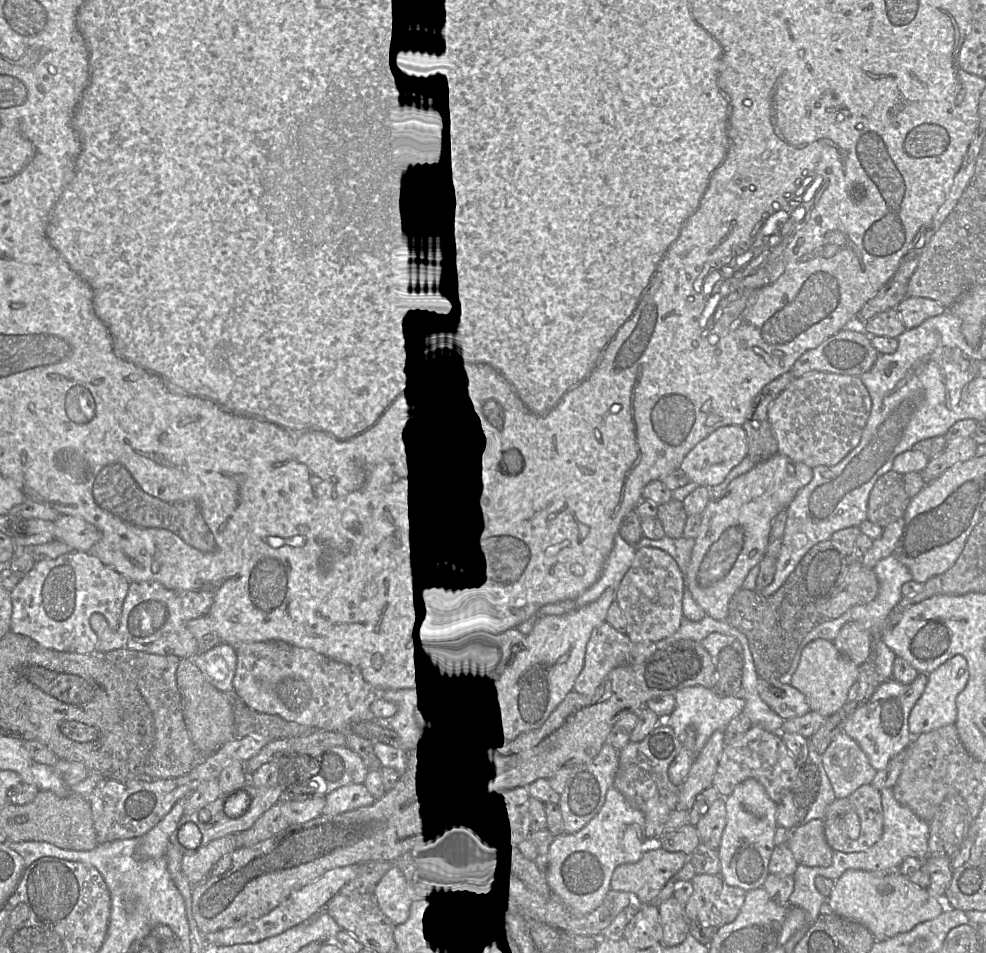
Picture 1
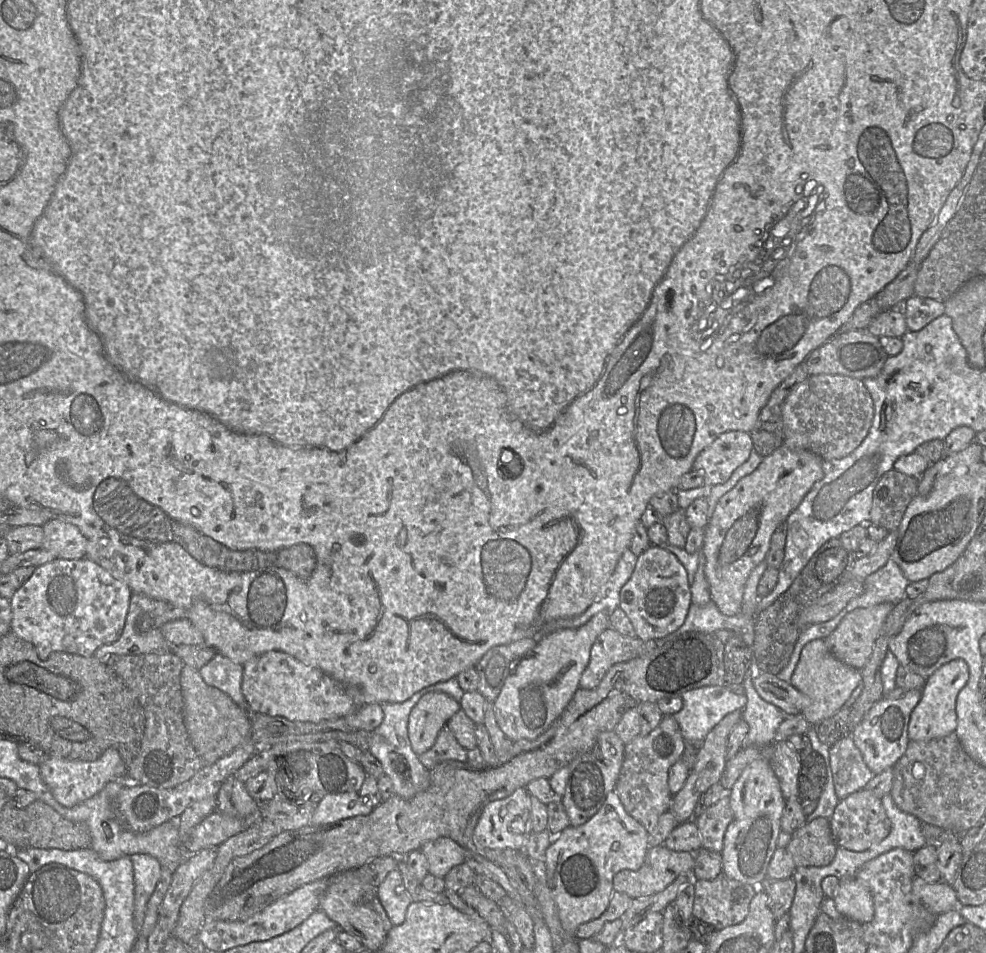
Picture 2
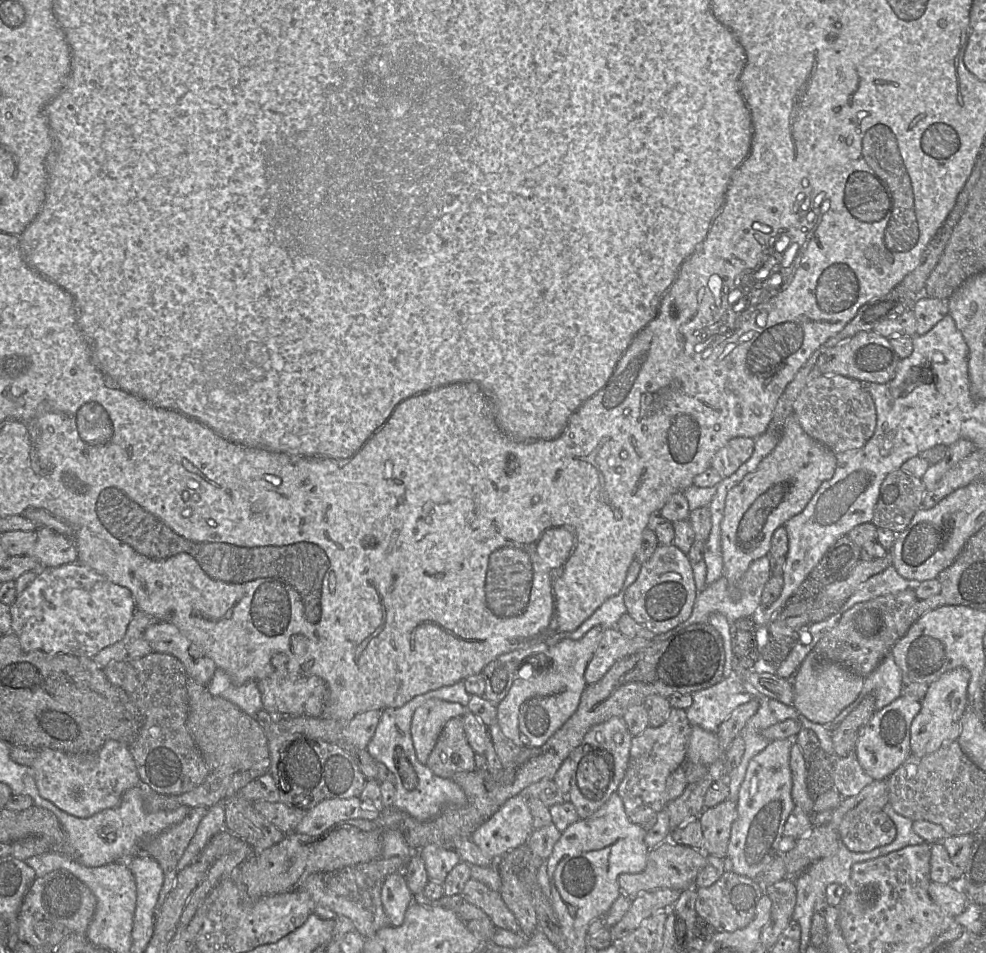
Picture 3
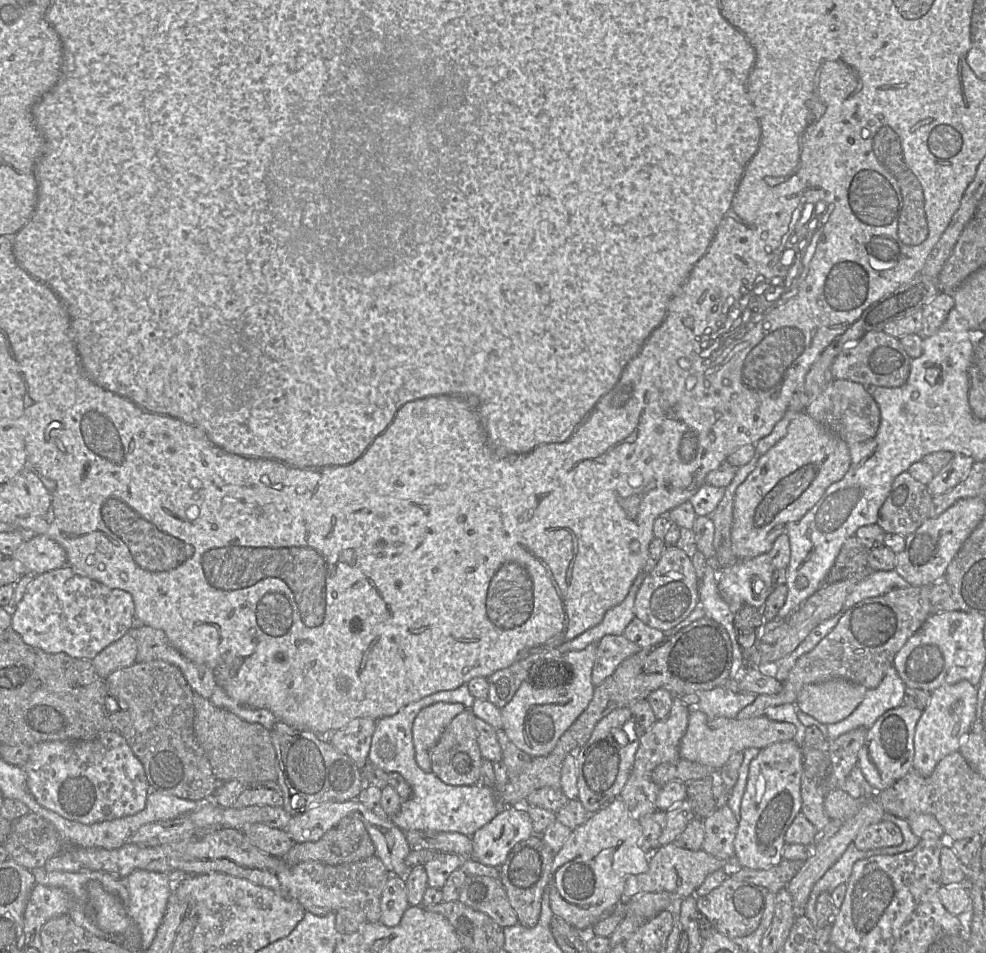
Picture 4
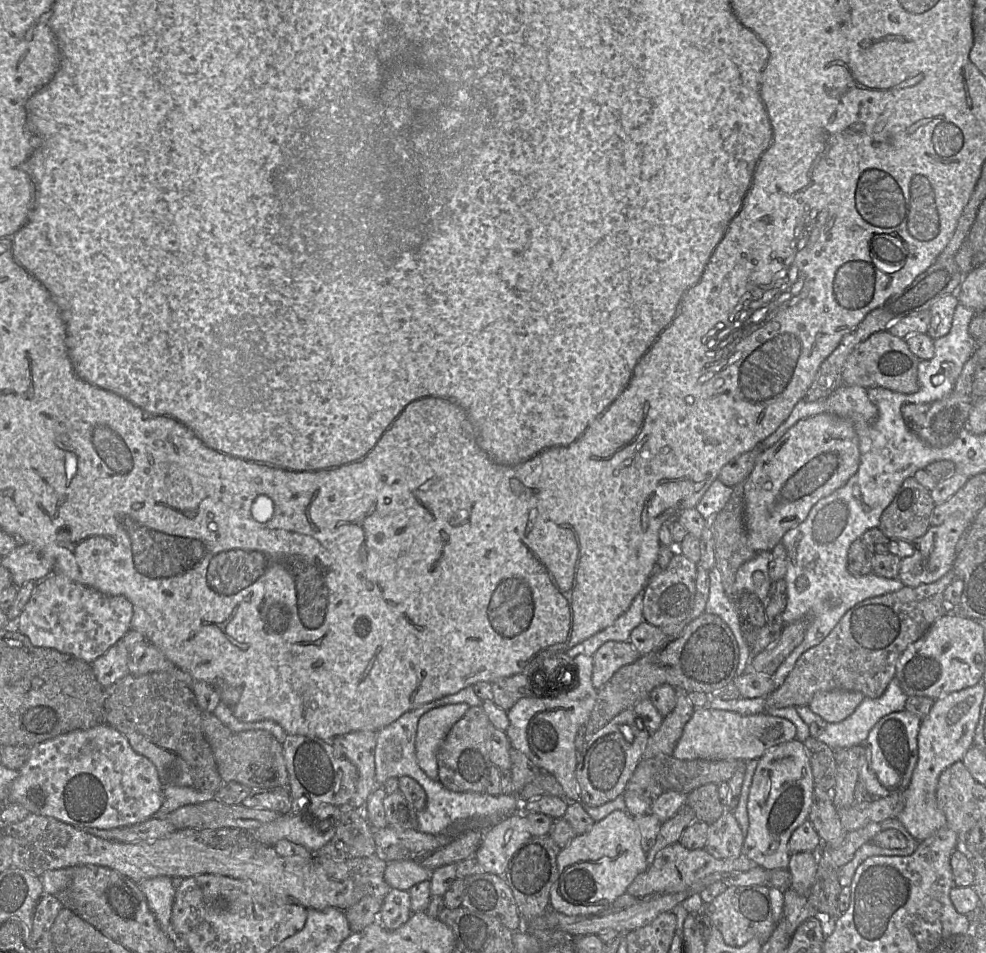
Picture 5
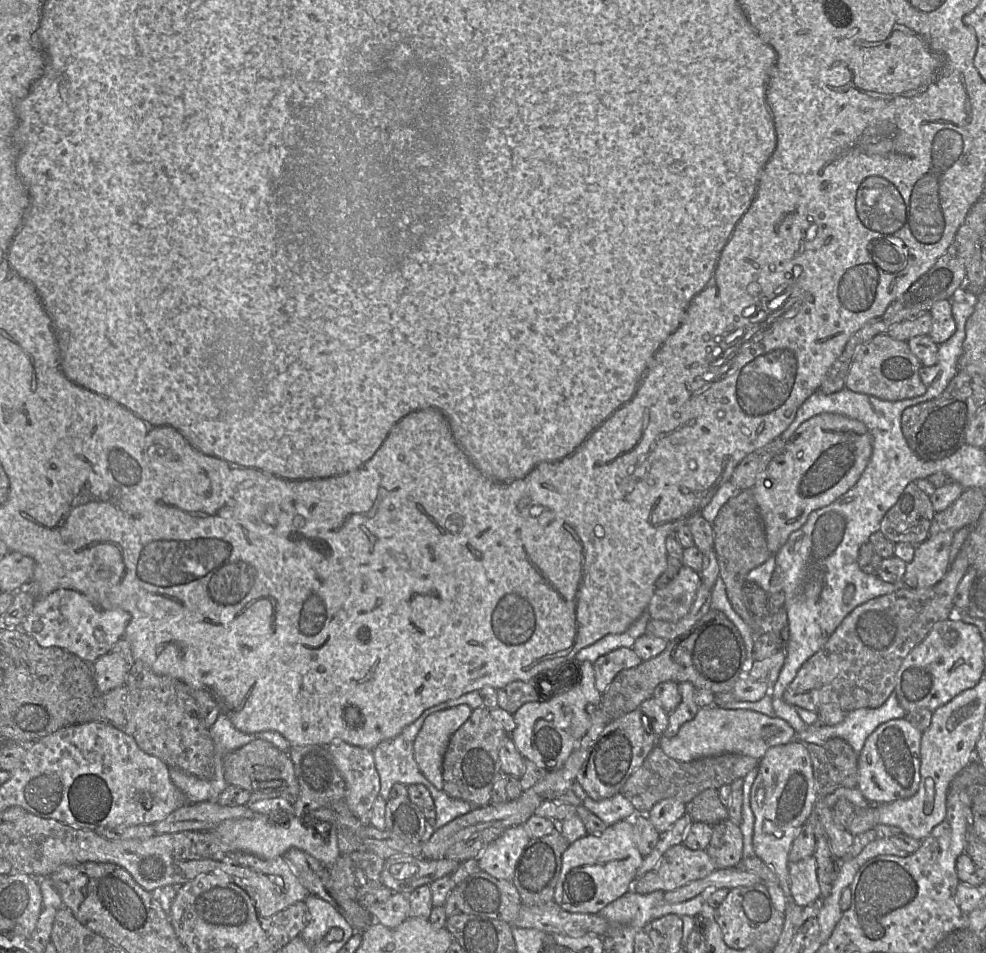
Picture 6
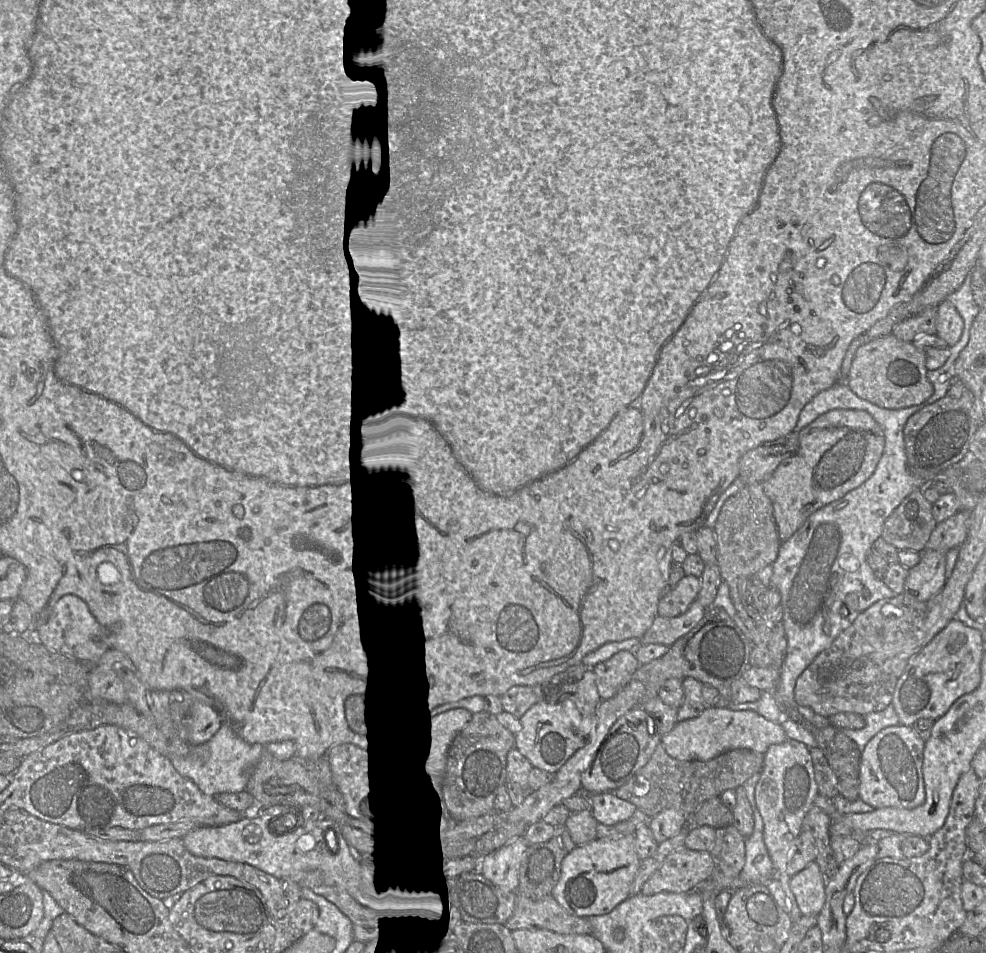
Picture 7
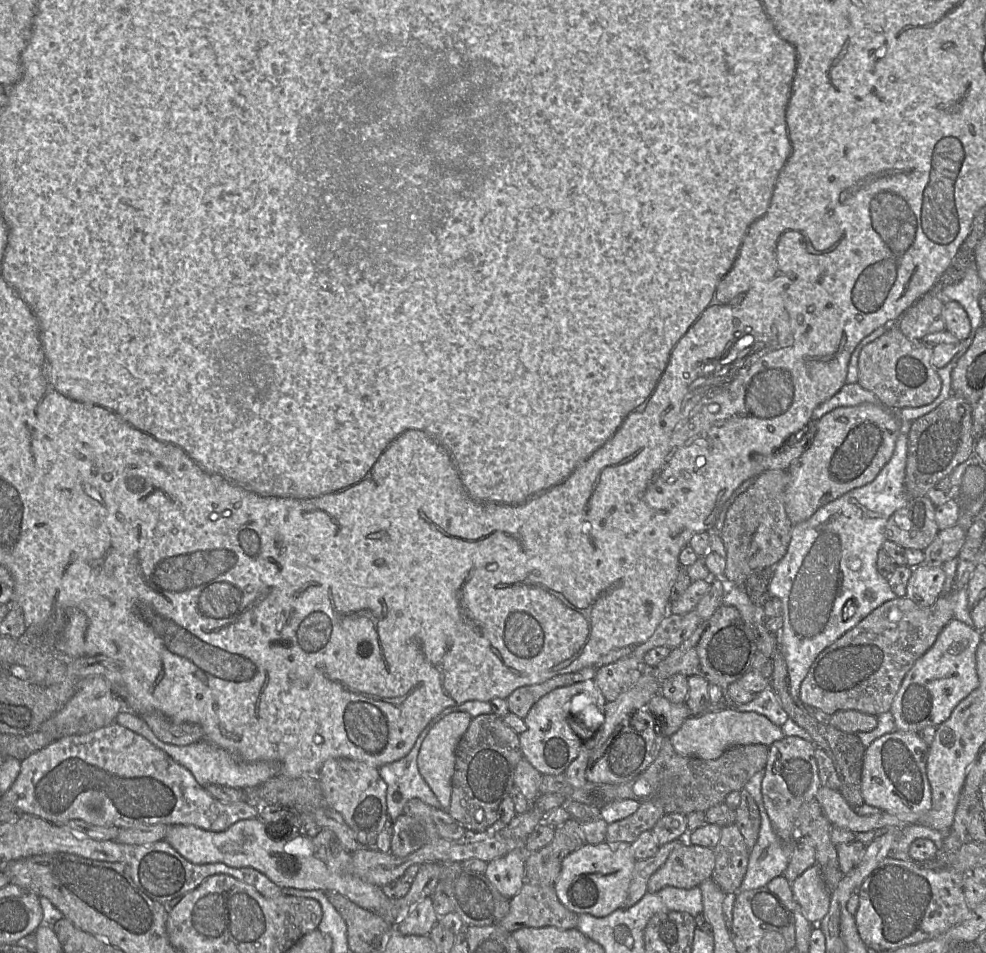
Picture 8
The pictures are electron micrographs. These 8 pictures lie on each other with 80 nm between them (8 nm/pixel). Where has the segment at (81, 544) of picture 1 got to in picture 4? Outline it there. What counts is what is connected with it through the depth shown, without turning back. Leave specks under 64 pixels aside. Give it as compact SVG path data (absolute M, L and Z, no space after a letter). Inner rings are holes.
M41 534L28 535L28 538L13 553L12 557L7 557L7 558L13 558L13 559L20 561L27 570L26 574L33 574L33 575L42 574L44 572L58 569L58 568L61 568L61 567L67 565L67 554L66 554L65 550L56 541L54 541L53 539L49 538L46 535L41 535Z

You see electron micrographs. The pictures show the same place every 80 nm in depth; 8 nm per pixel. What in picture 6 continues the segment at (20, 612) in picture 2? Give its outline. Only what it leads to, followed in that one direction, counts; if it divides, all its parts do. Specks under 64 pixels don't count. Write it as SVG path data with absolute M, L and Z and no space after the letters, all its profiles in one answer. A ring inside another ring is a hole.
M62 588L37 598L20 629L42 647L65 649L92 664L123 638L130 619L131 615L123 609L100 609L80 592Z

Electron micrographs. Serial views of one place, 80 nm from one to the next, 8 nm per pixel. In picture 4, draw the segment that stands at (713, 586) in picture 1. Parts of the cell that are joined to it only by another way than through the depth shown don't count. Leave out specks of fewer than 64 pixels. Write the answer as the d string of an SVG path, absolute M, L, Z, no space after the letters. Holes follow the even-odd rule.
M798 412L785 436L759 457L755 469L735 491L731 545L737 558L768 553L788 525L800 520L831 484L844 477L850 464L848 444L806 412Z

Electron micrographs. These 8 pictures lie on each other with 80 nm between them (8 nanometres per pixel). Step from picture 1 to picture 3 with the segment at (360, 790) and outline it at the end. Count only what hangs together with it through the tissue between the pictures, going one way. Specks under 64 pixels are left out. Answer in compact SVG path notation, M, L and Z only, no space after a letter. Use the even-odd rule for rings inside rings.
M359 797L330 798L309 809L297 825L295 832L319 836L333 826L349 819L375 820L379 811L365 806Z

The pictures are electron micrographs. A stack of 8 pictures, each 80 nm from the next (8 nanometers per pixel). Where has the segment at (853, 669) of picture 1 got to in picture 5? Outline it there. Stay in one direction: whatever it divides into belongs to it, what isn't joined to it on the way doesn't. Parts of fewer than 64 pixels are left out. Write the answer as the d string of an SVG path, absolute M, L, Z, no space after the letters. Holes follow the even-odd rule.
M834 690L815 694L809 708L824 721L838 723L850 716L865 696L861 692Z

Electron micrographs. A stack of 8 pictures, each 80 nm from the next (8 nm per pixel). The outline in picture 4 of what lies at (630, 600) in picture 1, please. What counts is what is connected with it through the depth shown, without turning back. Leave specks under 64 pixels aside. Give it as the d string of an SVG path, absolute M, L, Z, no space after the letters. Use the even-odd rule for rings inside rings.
M667 545L654 569L646 574L636 594L635 617L664 632L683 621L698 604L698 578L691 558L676 545Z

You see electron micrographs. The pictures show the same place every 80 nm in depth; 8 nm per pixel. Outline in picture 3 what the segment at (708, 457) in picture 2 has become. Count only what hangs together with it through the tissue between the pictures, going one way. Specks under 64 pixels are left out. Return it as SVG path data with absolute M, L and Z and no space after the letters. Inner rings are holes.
M732 438L716 453L710 467L715 469L723 479L727 478L751 457L754 446L753 438Z

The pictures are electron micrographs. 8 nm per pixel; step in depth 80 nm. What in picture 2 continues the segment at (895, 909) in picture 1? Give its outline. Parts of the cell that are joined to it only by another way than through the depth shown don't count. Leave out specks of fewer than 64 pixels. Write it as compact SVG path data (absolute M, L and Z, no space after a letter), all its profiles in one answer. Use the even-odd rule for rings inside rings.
M916 877L913 892L922 904L933 914L939 915L951 910L959 910L960 902L952 885L945 882L928 883ZM857 878L841 879L832 898L845 918L868 923L874 917L874 901L869 888Z

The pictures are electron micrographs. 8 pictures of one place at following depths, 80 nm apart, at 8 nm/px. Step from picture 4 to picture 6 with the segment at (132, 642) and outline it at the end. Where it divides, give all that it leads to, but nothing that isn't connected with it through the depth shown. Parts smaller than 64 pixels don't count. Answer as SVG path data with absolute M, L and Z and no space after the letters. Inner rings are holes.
M108 652L92 665L93 678L99 694L104 694L125 683L127 662L116 652Z

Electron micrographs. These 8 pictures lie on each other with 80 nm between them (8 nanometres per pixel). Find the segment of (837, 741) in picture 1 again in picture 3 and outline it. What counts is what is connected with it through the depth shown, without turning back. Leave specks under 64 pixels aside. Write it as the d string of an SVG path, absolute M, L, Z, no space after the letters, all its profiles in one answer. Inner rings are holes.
M856 753L835 757L833 762L834 788L844 798L858 795L874 779L860 765Z

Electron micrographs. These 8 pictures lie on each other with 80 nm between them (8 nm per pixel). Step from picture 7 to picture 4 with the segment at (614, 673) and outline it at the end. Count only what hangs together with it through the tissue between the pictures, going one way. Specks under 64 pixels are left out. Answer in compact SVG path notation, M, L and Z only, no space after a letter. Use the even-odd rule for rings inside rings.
M605 635L597 643L597 652L592 668L592 683L600 685L612 675L628 657L640 651L640 647L625 635Z

